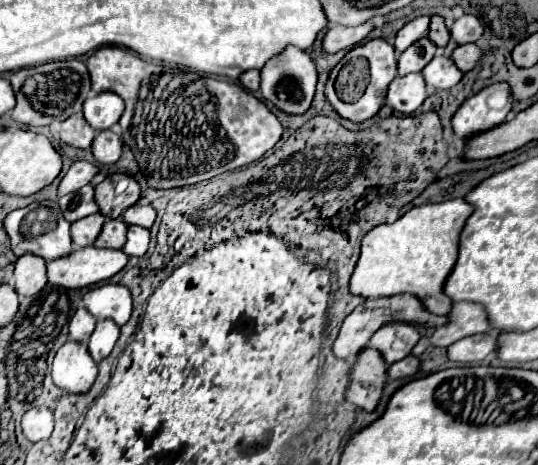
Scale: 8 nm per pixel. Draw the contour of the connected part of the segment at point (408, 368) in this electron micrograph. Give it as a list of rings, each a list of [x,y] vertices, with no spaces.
[[[408,355],[406,359],[400,359],[392,365],[388,365],[388,377],[390,379],[400,379],[400,377],[408,377],[408,375],[414,375],[418,369],[418,359]]]

